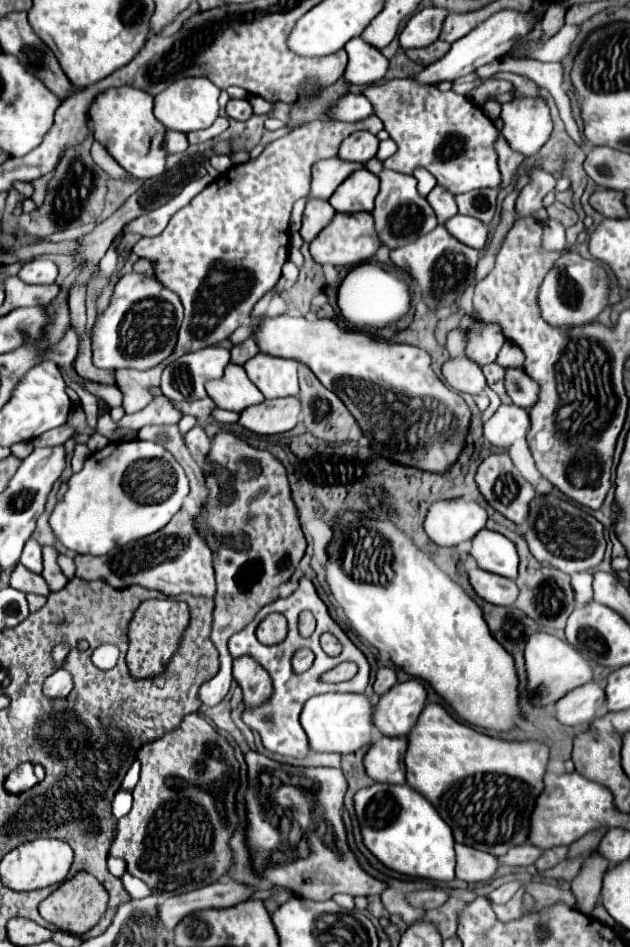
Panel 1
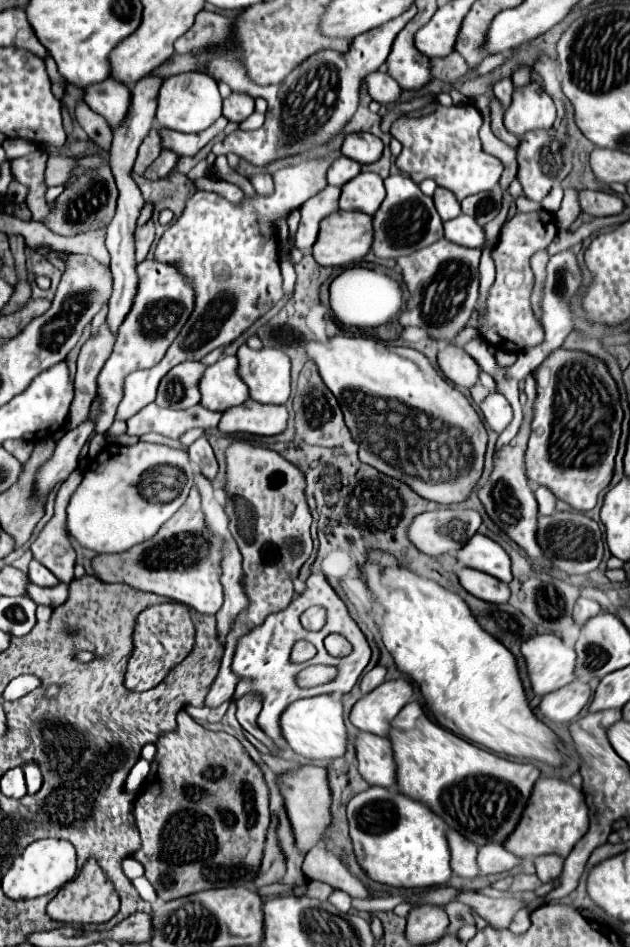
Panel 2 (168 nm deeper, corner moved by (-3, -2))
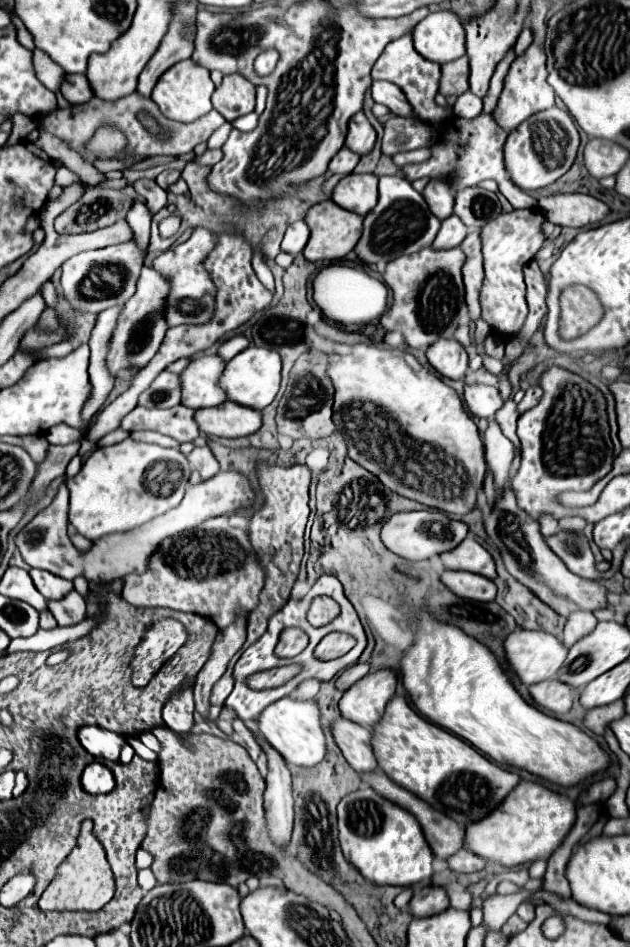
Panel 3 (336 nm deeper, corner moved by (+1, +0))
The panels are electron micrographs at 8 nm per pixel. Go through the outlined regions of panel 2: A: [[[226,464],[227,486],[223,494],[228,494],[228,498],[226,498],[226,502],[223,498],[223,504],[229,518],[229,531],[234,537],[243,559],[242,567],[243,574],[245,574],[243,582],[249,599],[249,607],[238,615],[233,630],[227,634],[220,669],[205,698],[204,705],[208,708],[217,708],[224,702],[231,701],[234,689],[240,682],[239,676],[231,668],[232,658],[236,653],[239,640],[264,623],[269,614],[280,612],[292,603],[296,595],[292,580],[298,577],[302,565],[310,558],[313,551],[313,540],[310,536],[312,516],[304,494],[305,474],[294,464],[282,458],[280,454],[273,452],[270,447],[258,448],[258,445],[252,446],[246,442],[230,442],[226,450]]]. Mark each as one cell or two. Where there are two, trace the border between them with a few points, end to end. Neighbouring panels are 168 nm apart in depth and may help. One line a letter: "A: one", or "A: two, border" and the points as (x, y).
A: one

